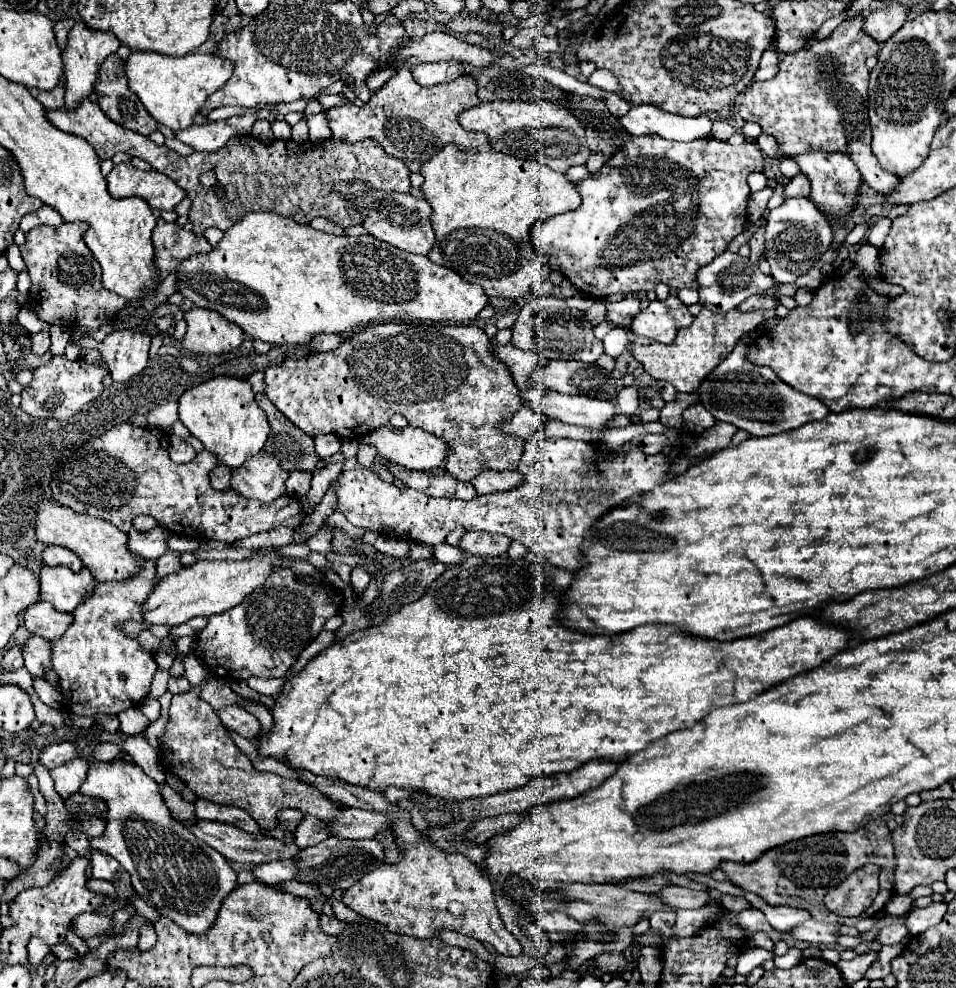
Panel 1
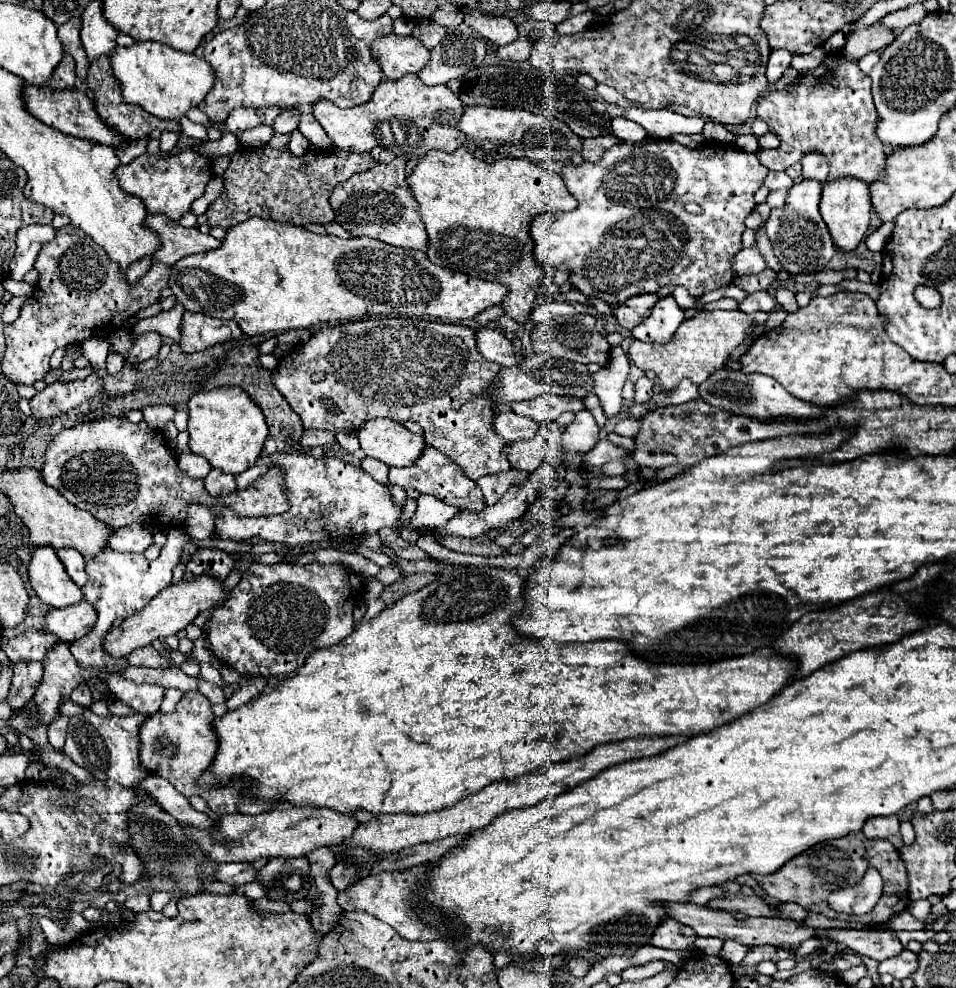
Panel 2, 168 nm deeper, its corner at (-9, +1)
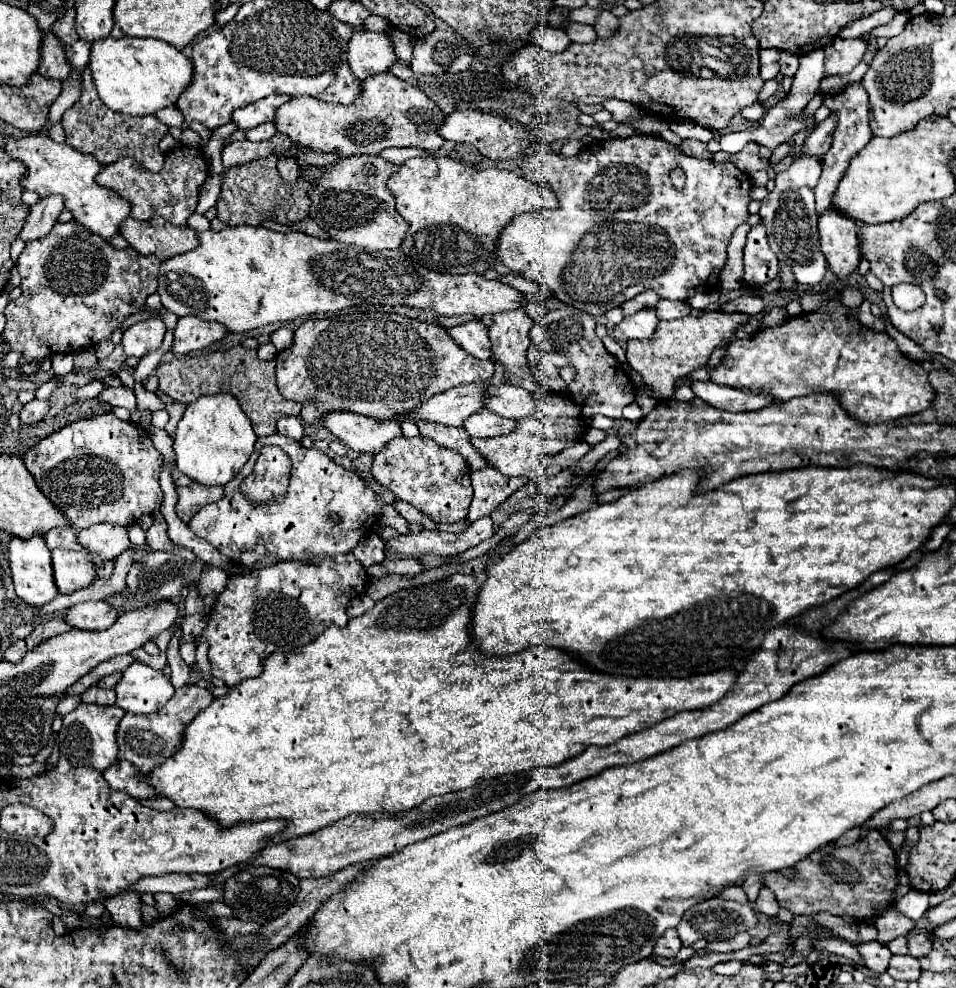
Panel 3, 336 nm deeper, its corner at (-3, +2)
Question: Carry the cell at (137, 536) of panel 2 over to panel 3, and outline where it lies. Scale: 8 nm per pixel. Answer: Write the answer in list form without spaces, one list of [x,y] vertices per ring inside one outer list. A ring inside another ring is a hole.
[[[94,524],[86,530],[80,530],[76,536],[78,544],[90,552],[98,552],[102,560],[114,560],[130,546],[126,528],[118,524]]]

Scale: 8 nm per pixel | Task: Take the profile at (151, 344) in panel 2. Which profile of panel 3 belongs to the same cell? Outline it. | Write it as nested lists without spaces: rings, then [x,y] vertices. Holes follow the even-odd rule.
[[[162,316],[136,322],[122,334],[122,346],[126,356],[142,358],[158,350],[164,340],[164,334],[166,334],[166,326],[162,322]]]

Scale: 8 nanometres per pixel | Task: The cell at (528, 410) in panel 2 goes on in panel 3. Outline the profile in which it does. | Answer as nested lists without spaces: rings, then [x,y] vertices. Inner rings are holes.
[[[502,384],[488,388],[488,398],[484,400],[484,406],[498,416],[518,420],[522,416],[530,416],[536,408],[536,402],[530,392],[522,390],[520,386]]]

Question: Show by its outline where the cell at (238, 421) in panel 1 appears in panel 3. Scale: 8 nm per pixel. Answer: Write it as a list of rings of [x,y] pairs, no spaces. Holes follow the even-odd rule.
[[[230,394],[202,396],[186,406],[184,418],[178,422],[174,434],[176,468],[198,484],[224,486],[248,462],[254,450],[254,442],[256,434],[252,430],[250,418],[242,412],[234,396]]]

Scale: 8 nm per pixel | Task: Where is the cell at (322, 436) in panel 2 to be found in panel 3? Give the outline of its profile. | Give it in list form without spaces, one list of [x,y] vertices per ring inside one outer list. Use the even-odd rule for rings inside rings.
[[[284,416],[284,418],[280,418],[276,428],[278,428],[280,434],[284,434],[284,436],[296,440],[296,442],[300,442],[302,436],[304,436],[304,428],[302,428],[302,422],[300,422],[298,416]]]

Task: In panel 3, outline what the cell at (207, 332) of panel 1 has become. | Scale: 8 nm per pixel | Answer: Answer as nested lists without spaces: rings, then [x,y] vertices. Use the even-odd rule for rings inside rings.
[[[184,316],[178,320],[174,330],[174,354],[190,354],[210,346],[226,336],[226,328],[218,322],[206,322],[196,316]]]

